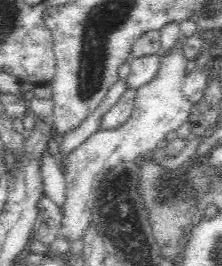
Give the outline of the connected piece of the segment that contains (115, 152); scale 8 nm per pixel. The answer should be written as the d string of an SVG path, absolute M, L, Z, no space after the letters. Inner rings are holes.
M184 35L181 36L170 51L161 58L157 75L147 85L136 89L131 117L120 128L98 129L65 157L66 199L60 206L62 225L57 234L59 239L64 237L71 242L71 245L78 239L83 239L91 225L91 215L98 199L97 181L101 181L113 167L120 163L133 161L143 153L150 154L157 144L165 139L169 131L177 130L192 114L193 104L181 93L181 81L192 66L182 51L186 39Z

